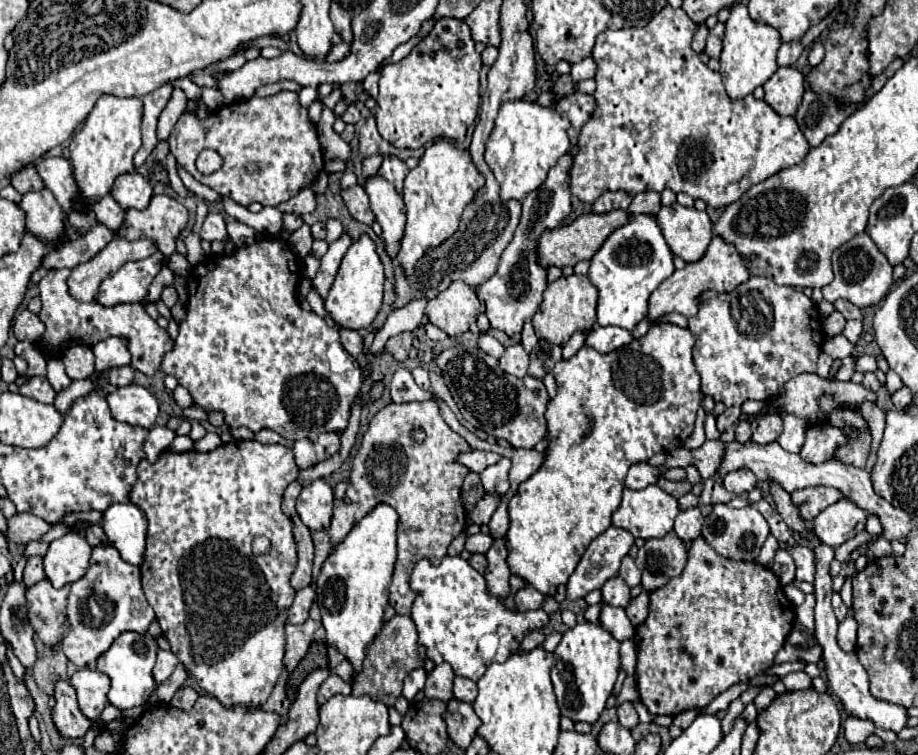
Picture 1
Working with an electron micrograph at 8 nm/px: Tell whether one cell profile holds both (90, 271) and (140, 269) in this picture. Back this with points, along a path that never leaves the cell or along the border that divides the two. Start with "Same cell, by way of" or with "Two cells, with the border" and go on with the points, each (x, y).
Two cells, with the border (95, 301), (99, 286), (107, 276), (115, 273), (125, 262), (142, 260), (158, 251)

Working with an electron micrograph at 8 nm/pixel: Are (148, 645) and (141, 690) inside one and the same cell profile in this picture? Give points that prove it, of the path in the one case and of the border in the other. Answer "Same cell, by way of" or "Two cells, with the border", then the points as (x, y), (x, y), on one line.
Same cell, by way of (141, 666)

